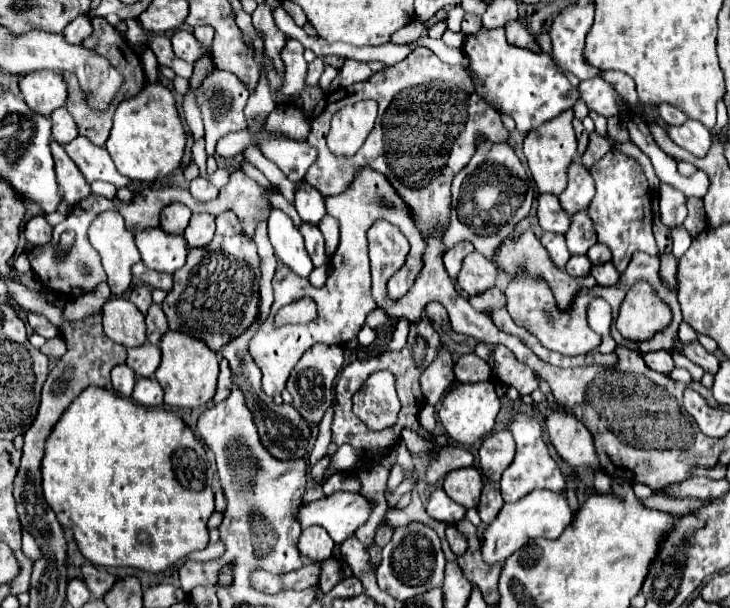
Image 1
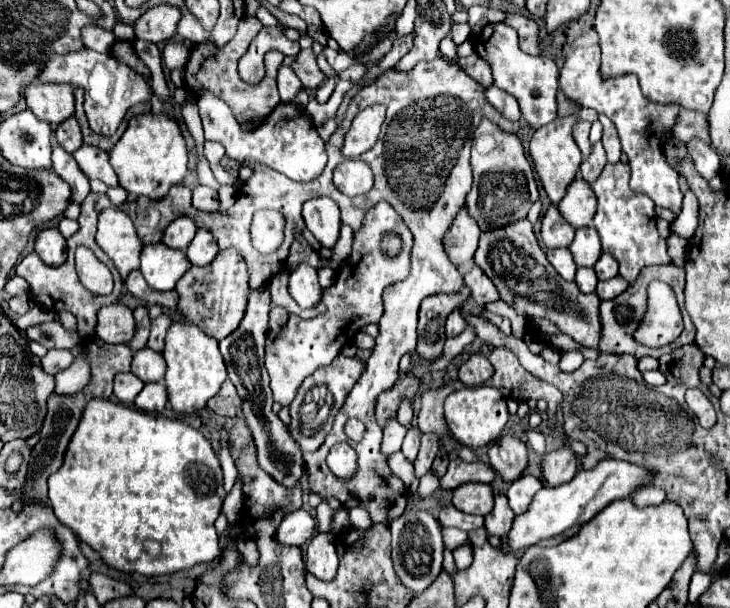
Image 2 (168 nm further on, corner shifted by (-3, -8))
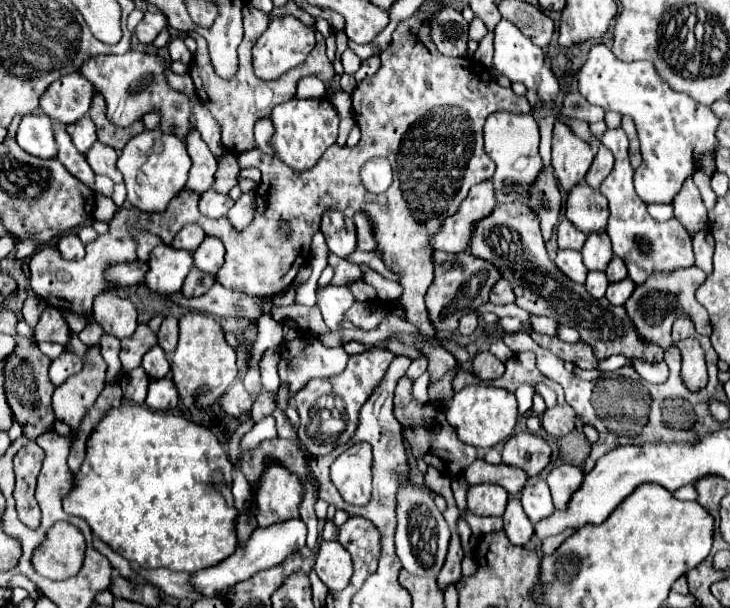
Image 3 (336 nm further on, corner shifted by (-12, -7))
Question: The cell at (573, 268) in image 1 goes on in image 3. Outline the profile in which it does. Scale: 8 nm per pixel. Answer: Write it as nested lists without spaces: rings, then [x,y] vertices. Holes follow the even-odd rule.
[[[590,271],[584,285],[586,285],[586,289],[588,289],[588,293],[590,293],[592,297],[602,299],[604,293],[606,293],[606,289],[608,289],[606,273],[602,273],[602,271]]]

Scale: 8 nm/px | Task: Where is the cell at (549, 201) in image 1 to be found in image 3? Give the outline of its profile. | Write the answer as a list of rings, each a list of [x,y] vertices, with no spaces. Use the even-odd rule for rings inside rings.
[[[564,219],[560,225],[558,225],[558,247],[560,249],[574,249],[574,251],[580,251],[584,241],[586,241],[586,235],[582,231],[578,231],[568,219]]]

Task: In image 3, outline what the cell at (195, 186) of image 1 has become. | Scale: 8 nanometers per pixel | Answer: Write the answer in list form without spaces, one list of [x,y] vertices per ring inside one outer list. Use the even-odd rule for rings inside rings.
[[[208,189],[200,195],[200,213],[210,219],[226,217],[226,213],[230,211],[232,205],[234,205],[234,201],[230,199],[230,195],[220,195],[214,189]]]

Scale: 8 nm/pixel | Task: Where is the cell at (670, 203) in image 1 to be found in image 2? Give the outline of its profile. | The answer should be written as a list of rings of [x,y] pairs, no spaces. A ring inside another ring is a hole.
[[[597,44],[587,46],[587,48],[577,48],[567,56],[567,60],[561,68],[559,88],[569,100],[575,100],[581,106],[593,108],[599,114],[605,114],[613,120],[613,124],[619,132],[621,144],[623,144],[623,152],[629,156],[631,188],[635,192],[637,190],[647,192],[655,204],[679,214],[681,202],[683,202],[683,192],[677,186],[679,176],[667,164],[663,150],[661,150],[661,142],[659,142],[661,130],[673,128],[679,108],[675,104],[661,106],[661,104],[649,102],[641,94],[641,88],[637,84],[637,76],[633,76],[633,74],[623,74],[621,78],[601,80],[601,76],[599,76],[599,46]]]

